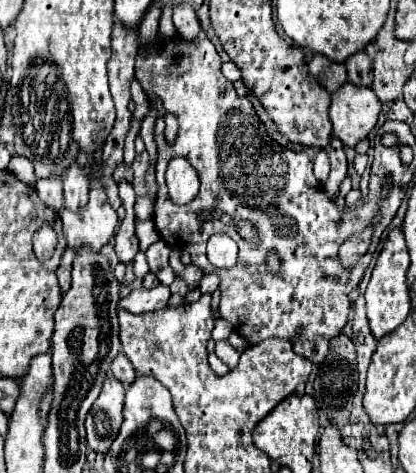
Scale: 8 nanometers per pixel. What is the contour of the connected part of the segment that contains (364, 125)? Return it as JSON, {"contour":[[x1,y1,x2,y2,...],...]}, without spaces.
{"contour":[[344,83,330,103,330,121,334,135,348,147,366,139,378,121,380,103,370,87]]}

